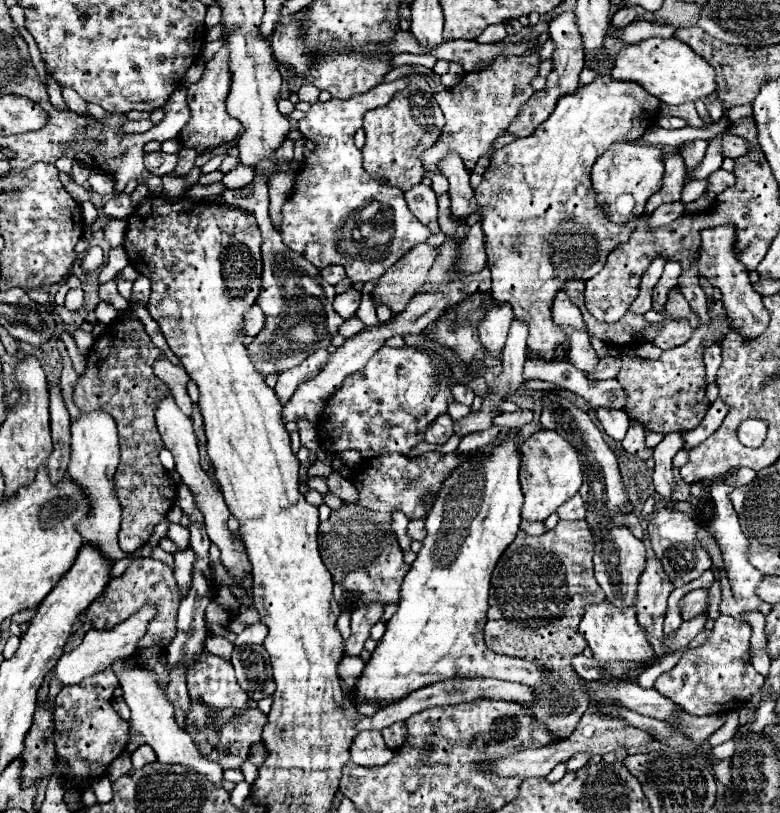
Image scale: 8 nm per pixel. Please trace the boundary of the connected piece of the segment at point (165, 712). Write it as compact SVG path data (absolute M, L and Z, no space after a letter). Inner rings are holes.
M118 660L112 668L118 674L120 686L124 690L124 700L132 710L132 716L130 716L132 740L128 744L128 750L132 752L136 746L148 744L156 752L156 758L160 764L178 764L184 768L192 768L192 770L196 770L196 774L204 776L214 786L222 786L220 764L216 760L210 760L208 756L204 756L200 752L200 748L194 744L194 740L190 738L190 734L178 728L178 724L174 720L174 708L172 708L172 704L168 704L164 690L158 686L158 678L154 676L154 672L144 670L144 668L124 670L124 660Z

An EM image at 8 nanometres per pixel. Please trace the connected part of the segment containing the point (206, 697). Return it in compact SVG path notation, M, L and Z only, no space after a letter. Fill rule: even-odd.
M206 652L188 668L188 692L194 702L202 702L208 708L248 708L248 694L236 682L232 664Z

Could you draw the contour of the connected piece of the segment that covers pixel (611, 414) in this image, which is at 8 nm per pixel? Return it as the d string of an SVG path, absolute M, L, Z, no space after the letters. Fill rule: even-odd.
M596 410L596 416L604 428L604 432L614 438L614 440L622 440L626 430L628 430L628 414L622 410Z

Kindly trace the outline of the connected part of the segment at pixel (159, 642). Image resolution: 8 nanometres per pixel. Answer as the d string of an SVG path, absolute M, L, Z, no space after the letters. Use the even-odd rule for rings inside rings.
M136 558L122 576L112 578L112 584L108 584L106 594L102 594L100 598L96 598L88 610L84 612L84 618L78 626L78 632L82 628L86 628L86 624L90 622L90 628L94 630L108 630L114 628L118 624L122 624L126 618L130 618L132 614L136 614L140 608L144 606L154 606L156 608L156 616L150 620L146 636L138 642L138 648L152 648L152 646L160 646L160 648L168 648L170 642L176 636L176 614L178 614L178 606L184 600L186 594L182 594L182 590L176 584L174 572L168 564L154 560L154 558Z

